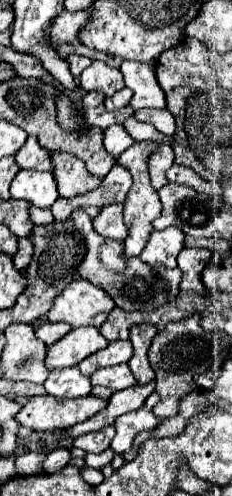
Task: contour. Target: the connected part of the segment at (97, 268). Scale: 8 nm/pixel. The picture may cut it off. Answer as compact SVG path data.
M75 209L69 217L75 225L75 229L81 233L81 237L85 239L85 259L79 265L79 275L87 281L91 281L93 285L101 287L117 307L125 309L125 311L153 311L157 307L161 307L163 303L173 301L179 293L179 281L181 281L181 271L179 269L167 269L163 263L155 263L149 265L145 261L141 261L139 257L127 257L123 253L123 241L115 241L115 239L105 239L101 235L95 233L93 229L93 221L91 217L83 211L83 209Z

